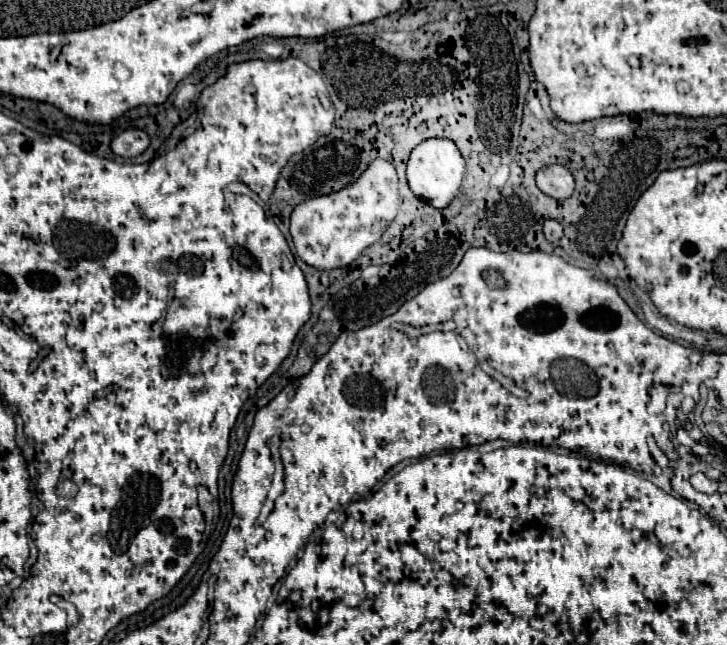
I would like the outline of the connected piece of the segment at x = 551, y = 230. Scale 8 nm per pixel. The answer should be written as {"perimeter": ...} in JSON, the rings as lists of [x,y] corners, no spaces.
{"perimeter":[[[547,220],[543,226],[543,234],[549,242],[557,242],[563,236],[563,226],[557,220]]]}

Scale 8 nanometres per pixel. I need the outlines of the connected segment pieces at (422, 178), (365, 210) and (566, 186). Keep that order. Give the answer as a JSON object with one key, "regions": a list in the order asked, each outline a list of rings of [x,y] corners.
{"regions":[[[[433,138],[433,140],[421,142],[411,152],[409,162],[407,162],[407,180],[409,180],[411,192],[417,198],[429,202],[433,208],[439,208],[439,210],[447,208],[451,200],[457,196],[463,174],[465,174],[465,160],[461,158],[457,146],[445,138]]],[[[375,160],[359,176],[357,184],[349,184],[345,192],[305,200],[305,204],[299,204],[293,210],[291,236],[297,256],[317,270],[349,266],[349,256],[359,256],[367,246],[377,242],[381,234],[389,228],[389,224],[395,220],[397,210],[397,172],[387,160]]],[[[545,166],[537,172],[537,188],[551,198],[569,198],[573,194],[573,176],[565,166]]]]}

